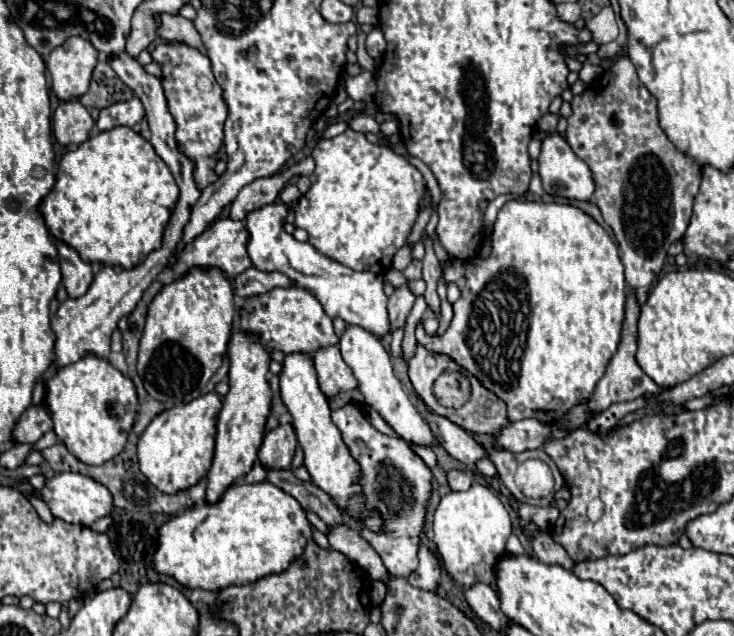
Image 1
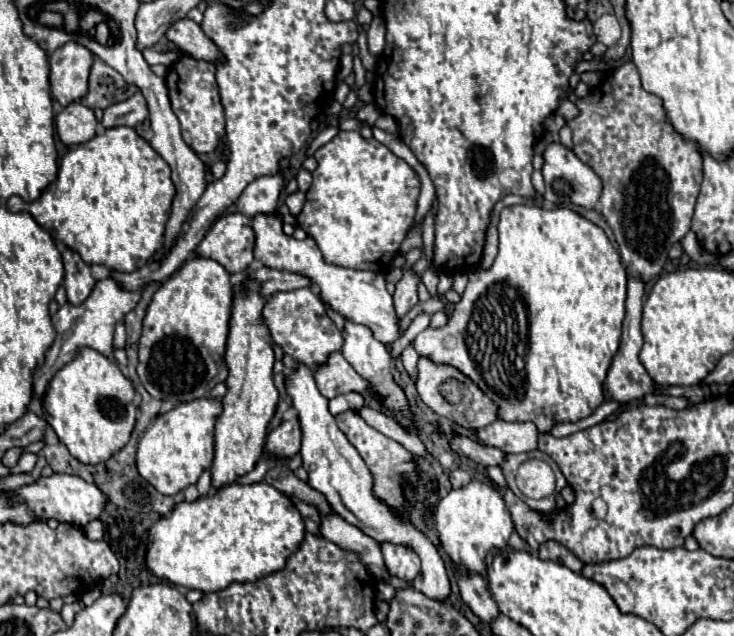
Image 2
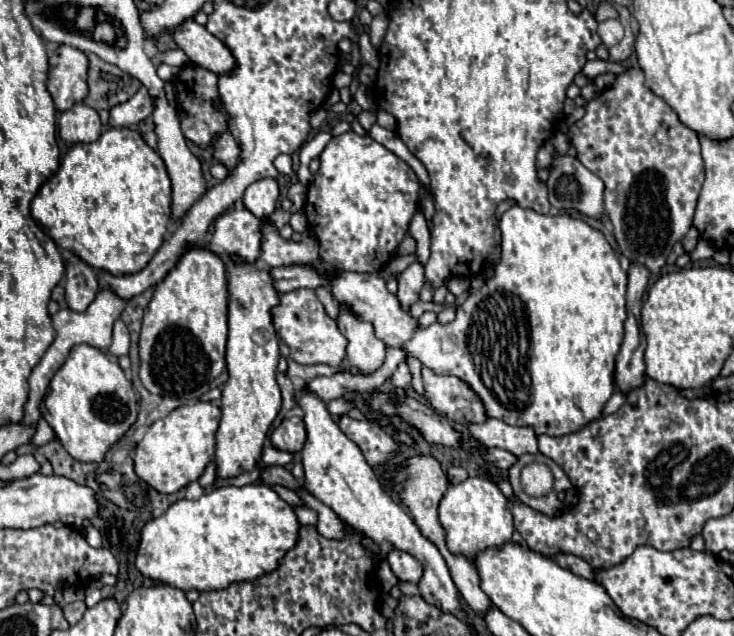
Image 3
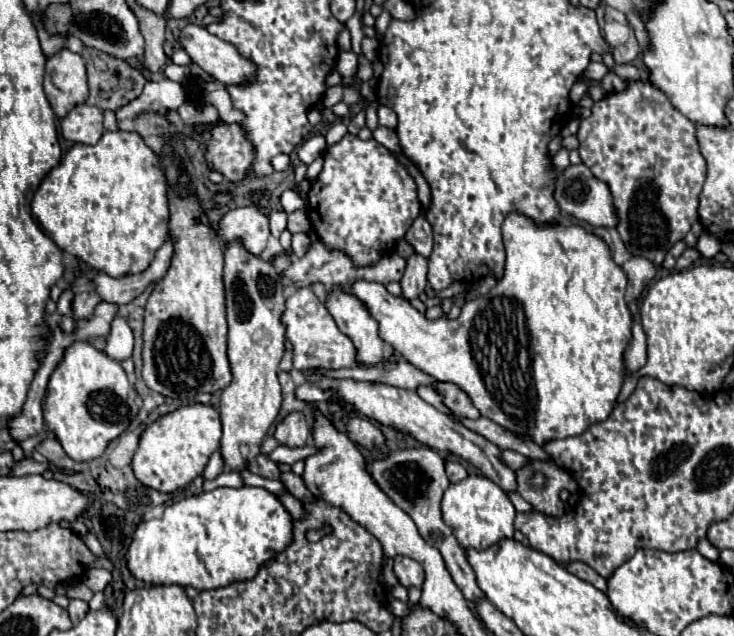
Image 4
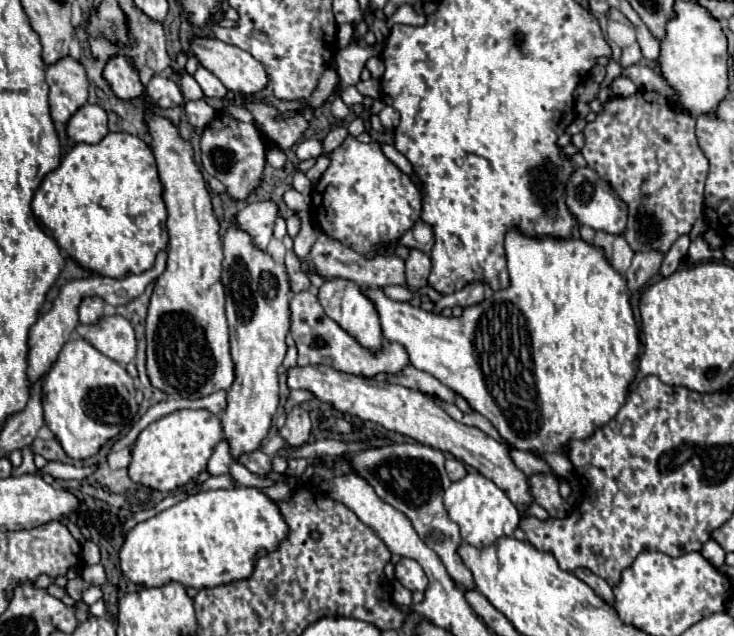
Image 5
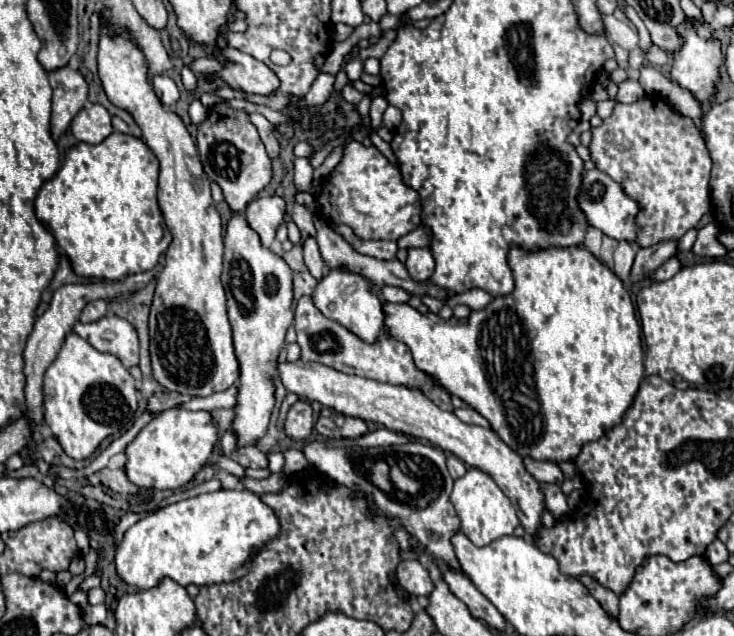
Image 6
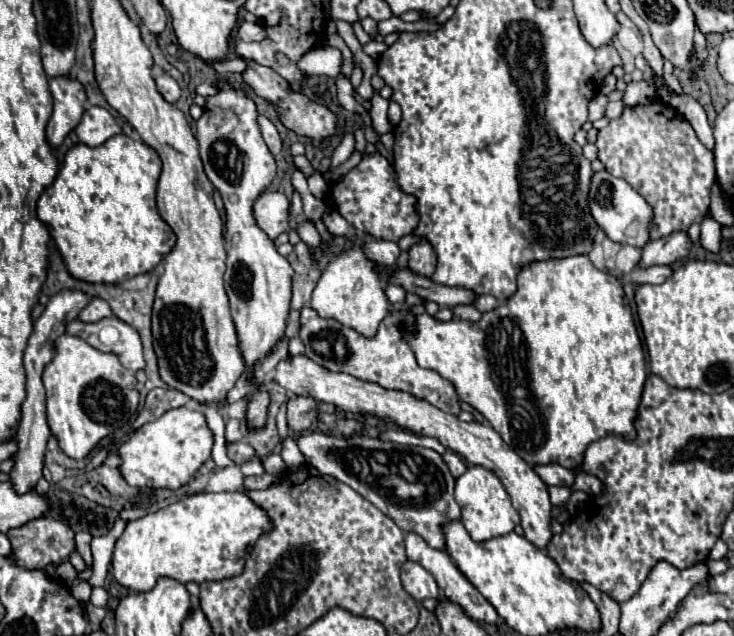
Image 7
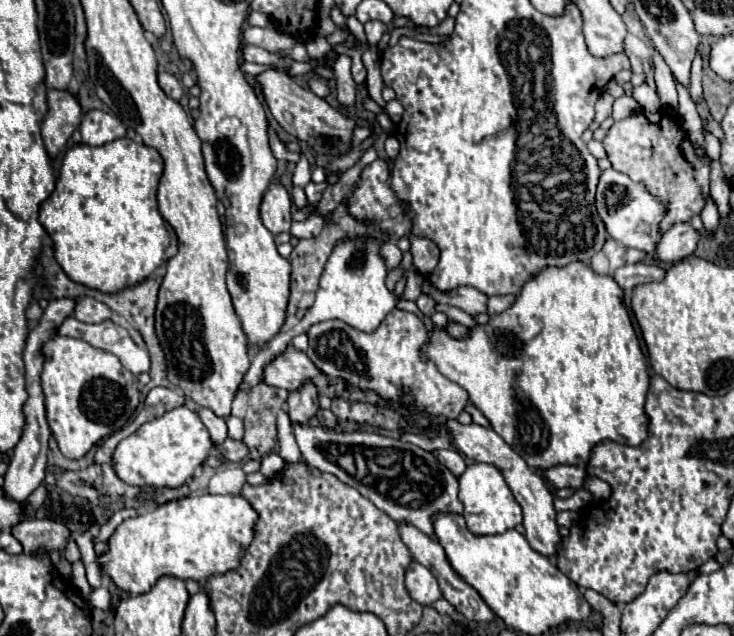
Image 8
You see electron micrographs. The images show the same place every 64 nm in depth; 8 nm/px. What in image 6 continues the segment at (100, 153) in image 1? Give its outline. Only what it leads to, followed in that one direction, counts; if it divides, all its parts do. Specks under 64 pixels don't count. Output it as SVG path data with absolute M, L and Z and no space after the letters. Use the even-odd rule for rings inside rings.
M112 132L104 142L92 146L92 144L76 144L64 158L64 164L60 166L60 170L42 184L42 188L38 190L38 196L34 200L34 212L36 212L36 218L46 226L50 228L52 236L56 238L58 246L66 252L66 256L70 258L72 262L72 268L76 274L80 276L86 276L86 278L96 278L96 280L124 280L126 276L130 274L138 274L138 272L146 272L146 270L152 270L158 260L160 260L160 254L162 254L162 248L160 248L160 240L164 236L164 218L162 218L162 212L160 212L160 206L158 206L158 198L156 198L156 192L158 192L158 158L154 156L154 152L140 140L140 138L134 138L130 134L122 134L122 132Z

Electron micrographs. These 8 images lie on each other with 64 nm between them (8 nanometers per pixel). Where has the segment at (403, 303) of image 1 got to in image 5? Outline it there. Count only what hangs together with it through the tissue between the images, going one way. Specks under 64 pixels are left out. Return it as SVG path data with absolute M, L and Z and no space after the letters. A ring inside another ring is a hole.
M412 250L406 260L406 288L410 292L418 292L428 284L430 274L430 258L420 250Z

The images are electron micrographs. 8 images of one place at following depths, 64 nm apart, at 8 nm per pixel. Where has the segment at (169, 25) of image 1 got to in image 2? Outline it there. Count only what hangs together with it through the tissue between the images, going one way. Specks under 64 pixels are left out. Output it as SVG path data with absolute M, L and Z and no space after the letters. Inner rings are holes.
M182 18L182 20L174 22L166 30L166 38L170 42L174 42L184 54L188 54L192 58L208 60L212 64L218 62L220 54L218 54L214 42L208 40L206 34L202 32L202 28L194 20L190 20L190 18Z

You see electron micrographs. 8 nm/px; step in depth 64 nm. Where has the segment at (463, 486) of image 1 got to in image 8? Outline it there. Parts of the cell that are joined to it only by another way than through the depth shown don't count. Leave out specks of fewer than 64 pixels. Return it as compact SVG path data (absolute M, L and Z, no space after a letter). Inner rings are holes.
M452 448L436 450L436 456L440 458L440 462L444 462L444 466L448 466L448 470L450 470L454 476L460 476L460 474L466 470L464 458L462 458L458 452L454 452Z

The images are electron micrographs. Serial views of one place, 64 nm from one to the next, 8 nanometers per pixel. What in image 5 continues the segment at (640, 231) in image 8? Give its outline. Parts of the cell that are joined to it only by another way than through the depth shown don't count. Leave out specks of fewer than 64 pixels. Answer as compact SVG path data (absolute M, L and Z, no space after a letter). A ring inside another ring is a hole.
M576 168L572 172L572 178L564 184L564 194L568 202L568 210L572 210L572 216L594 230L604 230L608 234L622 234L626 228L626 204L616 196L612 186L602 180L592 168Z

